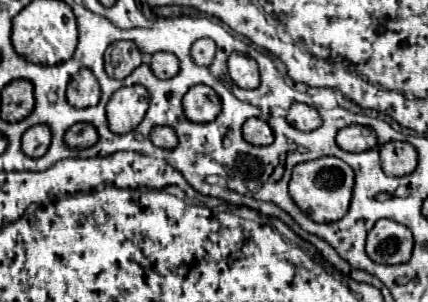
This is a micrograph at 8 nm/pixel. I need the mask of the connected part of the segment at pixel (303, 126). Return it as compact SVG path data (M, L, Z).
M294 103L290 109L288 109L288 115L286 115L286 121L300 129L300 131L314 131L322 125L322 119L318 115L318 111L306 103Z

